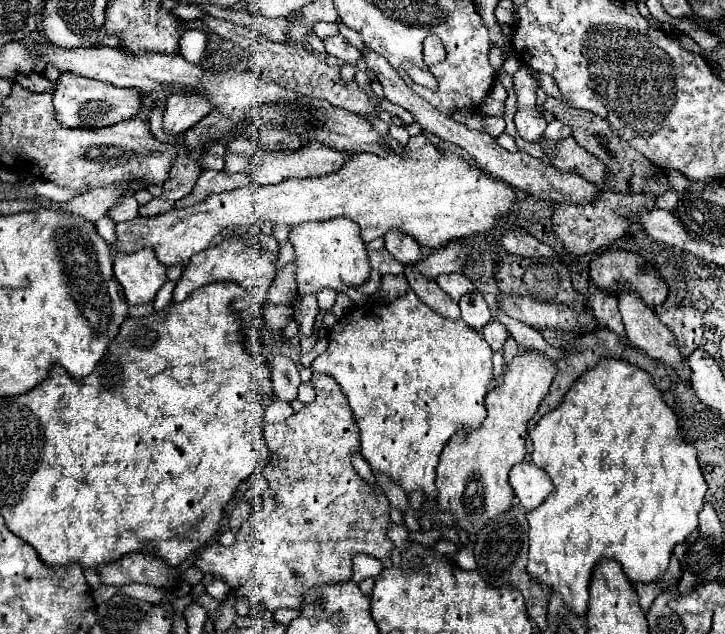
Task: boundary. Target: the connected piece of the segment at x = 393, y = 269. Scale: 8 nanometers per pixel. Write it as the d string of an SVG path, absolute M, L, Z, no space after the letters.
M387 250L371 252L371 254L369 254L369 264L371 264L371 268L377 270L381 276L383 276L383 274L403 274L403 270L405 270Z

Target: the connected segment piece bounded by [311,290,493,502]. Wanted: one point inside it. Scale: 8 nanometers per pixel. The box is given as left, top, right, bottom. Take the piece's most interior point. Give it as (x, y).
(414, 379)

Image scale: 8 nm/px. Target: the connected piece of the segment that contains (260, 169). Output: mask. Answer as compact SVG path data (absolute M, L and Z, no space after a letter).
M313 142L295 154L263 154L261 160L251 162L249 174L253 174L255 184L277 184L287 178L317 178L341 170L349 156L347 152Z

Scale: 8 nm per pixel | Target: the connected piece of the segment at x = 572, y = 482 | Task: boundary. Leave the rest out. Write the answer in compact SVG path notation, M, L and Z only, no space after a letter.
M607 360L601 362L599 366L591 368L589 372L585 372L573 386L571 390L565 394L565 402L561 406L557 406L555 410L551 410L549 414L545 414L535 430L531 432L531 440L533 440L533 454L531 460L537 468L545 470L555 486L555 490L547 496L547 500L537 506L535 510L527 512L527 522L529 522L529 564L527 564L527 572L529 578L537 584L541 584L541 588L549 594L561 594L563 602L579 616L585 618L587 612L587 600L589 600L589 580L593 574L595 564L599 564L605 558L611 558L615 562L621 564L623 572L627 574L629 582L637 584L637 582L653 582L657 580L669 566L669 558L673 554L673 546L683 542L695 528L697 528L697 514L703 508L703 496L707 490L707 482L703 480L699 462L697 462L697 452L693 446L685 444L679 434L677 434L677 416L675 412L663 402L661 392L657 388L653 388L653 380L647 372L639 370L637 366L631 366L627 362L619 362L619 360Z

